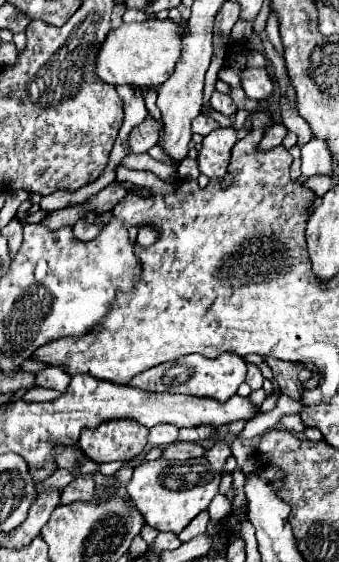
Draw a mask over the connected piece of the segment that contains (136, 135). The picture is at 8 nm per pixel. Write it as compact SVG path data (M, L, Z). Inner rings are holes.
M149 113L145 117L145 121L139 123L139 125L135 125L133 131L131 131L131 135L129 135L131 153L147 153L153 145L157 145L159 131L161 131L161 123Z

